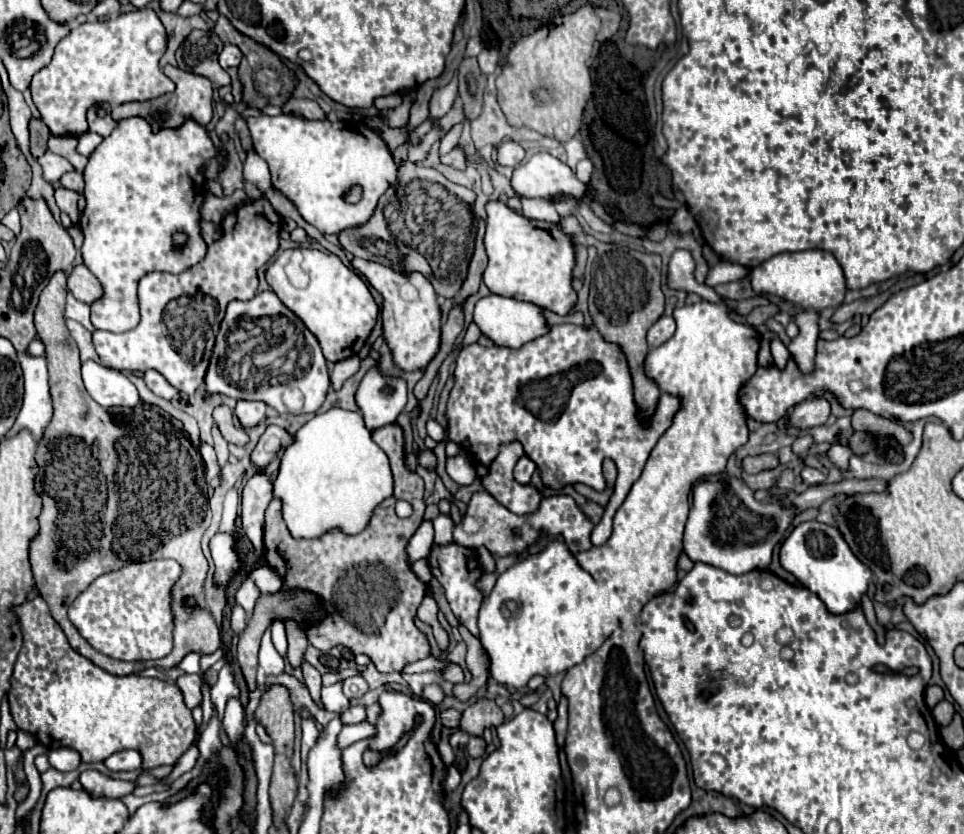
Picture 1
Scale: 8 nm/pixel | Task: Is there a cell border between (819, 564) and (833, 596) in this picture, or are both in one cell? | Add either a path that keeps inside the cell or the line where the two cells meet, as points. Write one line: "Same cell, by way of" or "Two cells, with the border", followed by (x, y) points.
Same cell, by way of (823, 592)

